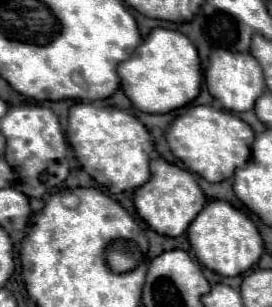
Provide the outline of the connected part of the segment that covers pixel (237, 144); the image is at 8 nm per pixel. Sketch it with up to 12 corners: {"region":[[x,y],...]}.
{"region":[[191,105],[171,153],[205,181],[245,167],[253,129],[225,109]]}

